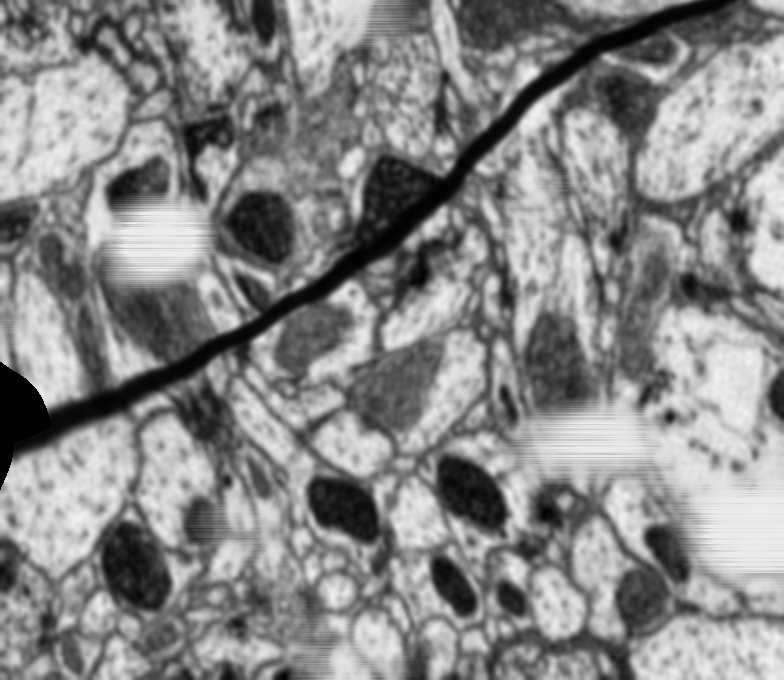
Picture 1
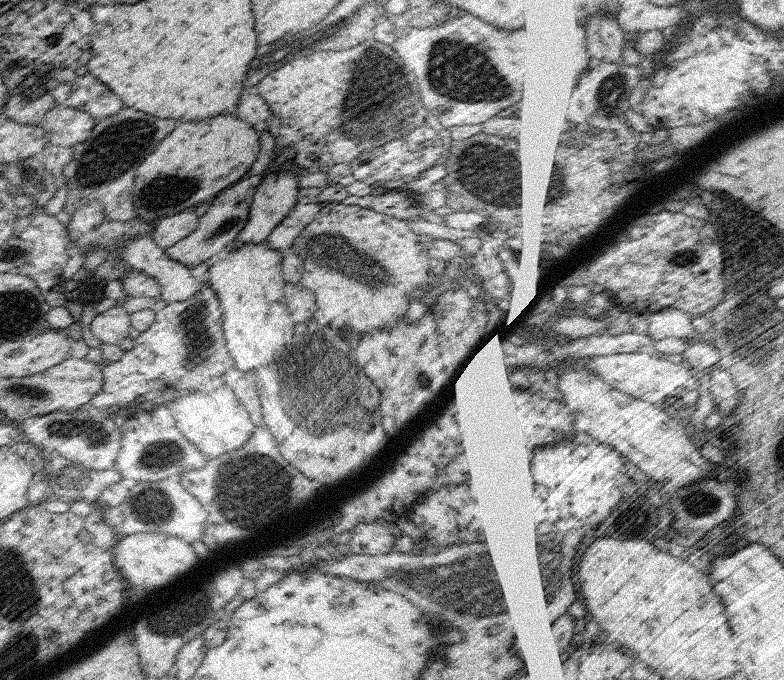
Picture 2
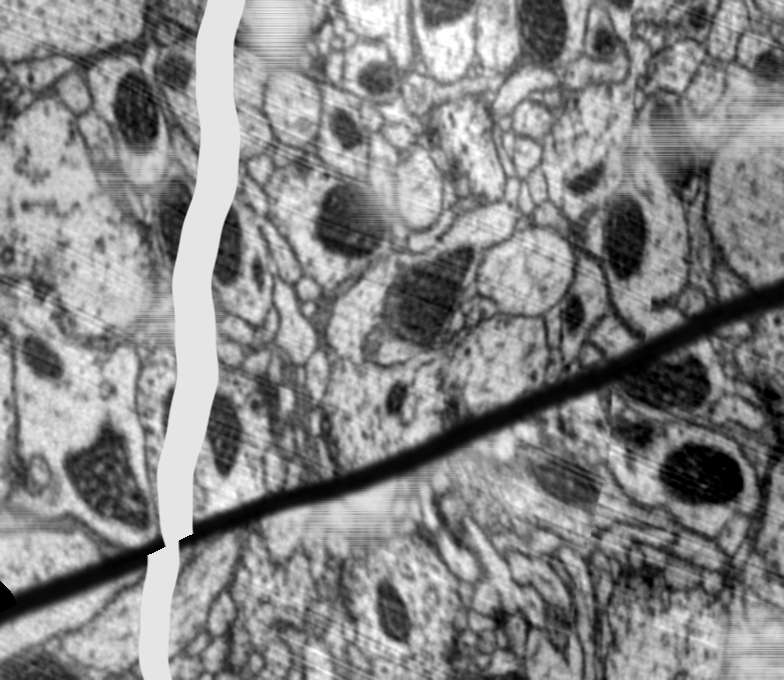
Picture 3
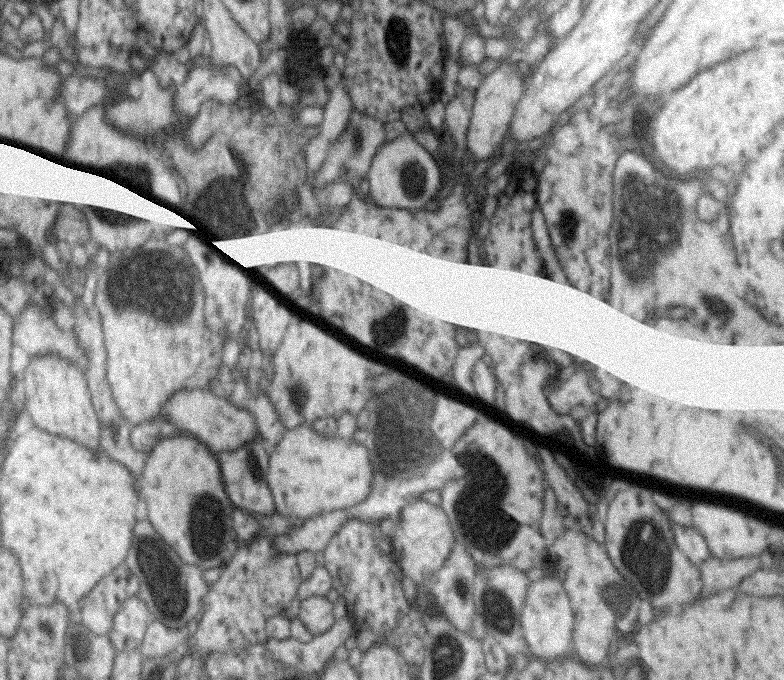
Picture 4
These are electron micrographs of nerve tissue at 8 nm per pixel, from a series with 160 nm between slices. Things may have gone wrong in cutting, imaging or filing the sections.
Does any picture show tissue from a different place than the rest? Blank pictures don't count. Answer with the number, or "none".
none

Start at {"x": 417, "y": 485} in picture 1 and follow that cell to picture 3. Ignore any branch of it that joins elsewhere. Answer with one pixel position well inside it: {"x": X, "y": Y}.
{"x": 419, "y": 187}

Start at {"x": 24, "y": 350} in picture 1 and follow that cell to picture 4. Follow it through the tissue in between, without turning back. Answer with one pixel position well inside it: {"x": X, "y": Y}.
{"x": 55, "y": 395}

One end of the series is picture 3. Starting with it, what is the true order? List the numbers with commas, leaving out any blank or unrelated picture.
3, 4, 2, 1

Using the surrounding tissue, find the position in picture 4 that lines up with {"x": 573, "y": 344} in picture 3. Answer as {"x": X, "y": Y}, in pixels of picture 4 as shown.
{"x": 242, "y": 408}

